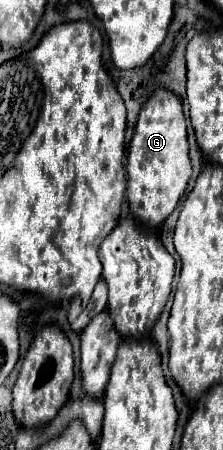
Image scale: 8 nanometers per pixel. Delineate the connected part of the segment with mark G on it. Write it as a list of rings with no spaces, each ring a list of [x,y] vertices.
[[[158,88],[144,102],[144,108],[140,110],[134,136],[128,148],[126,174],[128,174],[126,198],[132,216],[150,230],[158,228],[176,208],[192,174],[182,100],[174,92]]]

